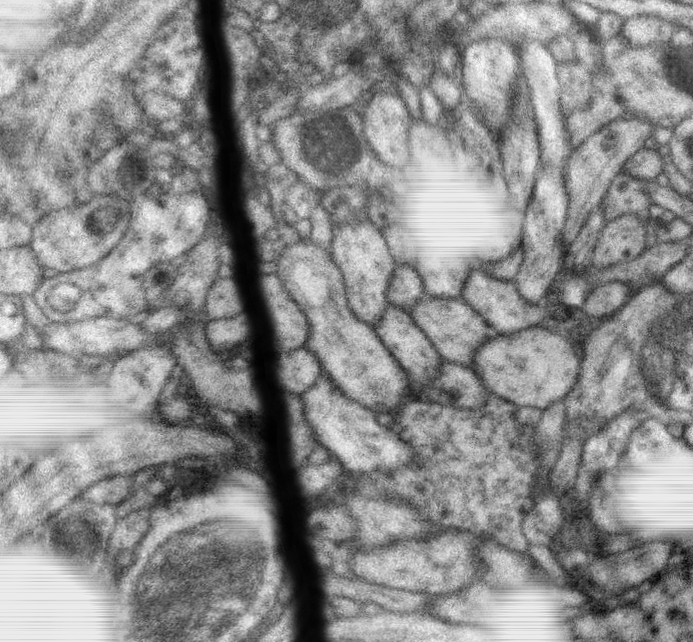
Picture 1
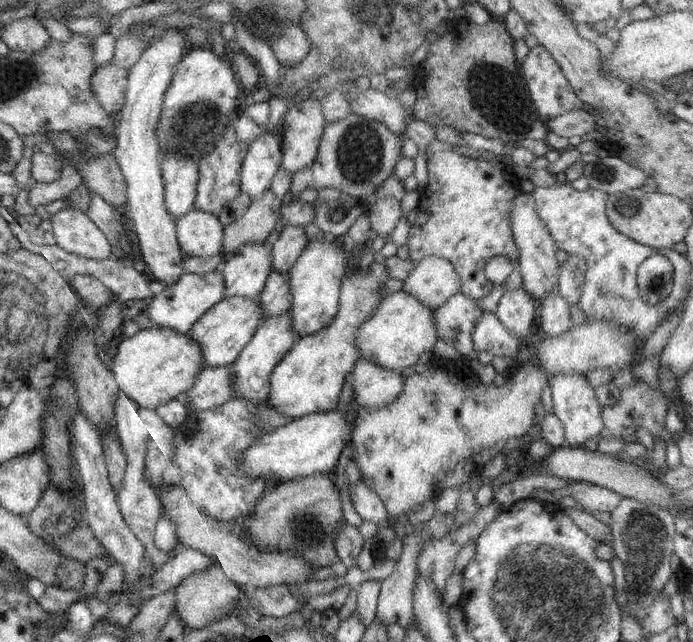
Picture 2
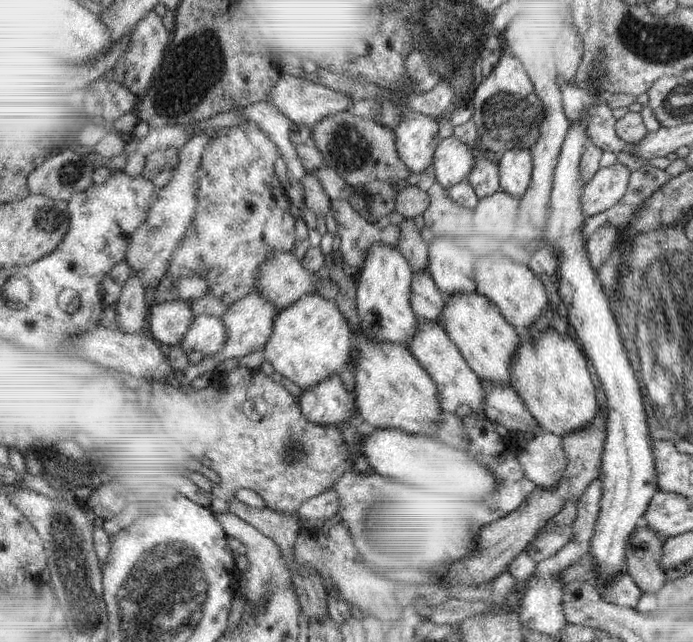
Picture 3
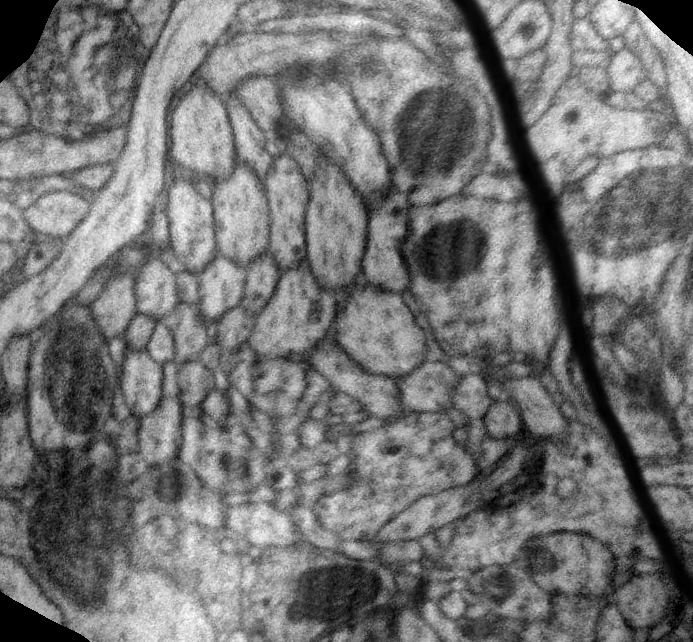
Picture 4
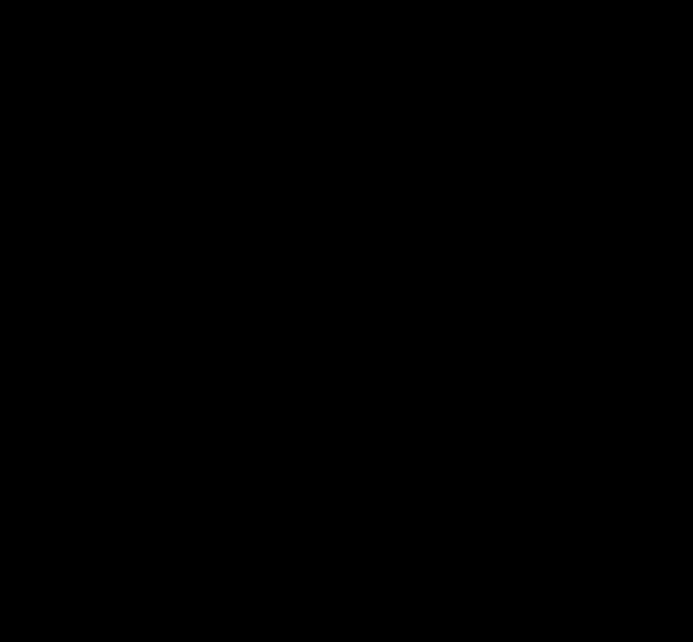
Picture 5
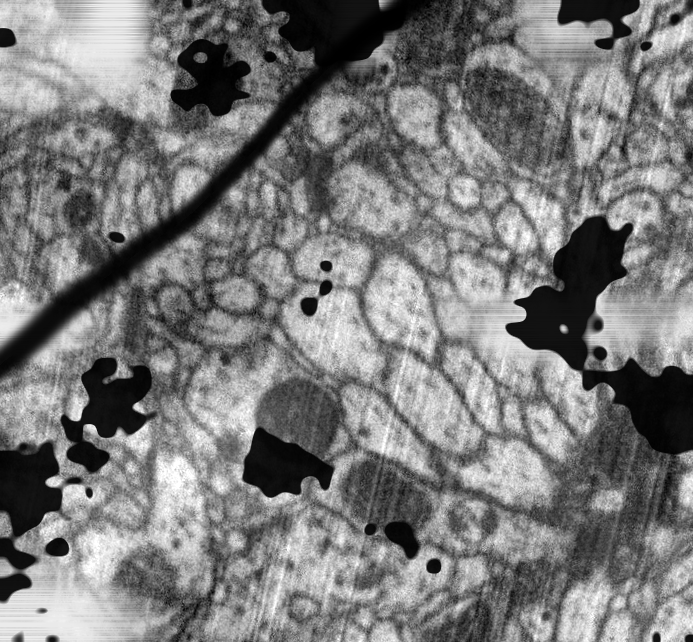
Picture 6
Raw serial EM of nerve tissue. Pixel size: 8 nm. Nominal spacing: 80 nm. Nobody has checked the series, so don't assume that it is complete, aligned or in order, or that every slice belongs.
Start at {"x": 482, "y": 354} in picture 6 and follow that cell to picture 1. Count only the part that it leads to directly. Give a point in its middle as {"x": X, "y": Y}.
{"x": 457, "y": 328}

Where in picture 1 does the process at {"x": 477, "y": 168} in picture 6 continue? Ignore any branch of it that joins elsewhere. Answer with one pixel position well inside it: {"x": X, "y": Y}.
{"x": 433, "y": 153}

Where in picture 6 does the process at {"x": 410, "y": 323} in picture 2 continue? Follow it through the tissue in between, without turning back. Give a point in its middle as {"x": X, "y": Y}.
{"x": 328, "y": 324}

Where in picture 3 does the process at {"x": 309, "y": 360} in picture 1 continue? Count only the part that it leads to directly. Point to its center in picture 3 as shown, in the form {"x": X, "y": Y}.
{"x": 325, "y": 403}

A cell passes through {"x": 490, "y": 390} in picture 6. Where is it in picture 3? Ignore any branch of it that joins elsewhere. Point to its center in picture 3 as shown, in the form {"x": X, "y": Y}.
{"x": 462, "y": 391}

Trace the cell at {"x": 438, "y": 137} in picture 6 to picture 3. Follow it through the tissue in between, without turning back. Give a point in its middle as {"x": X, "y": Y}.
{"x": 418, "y": 140}

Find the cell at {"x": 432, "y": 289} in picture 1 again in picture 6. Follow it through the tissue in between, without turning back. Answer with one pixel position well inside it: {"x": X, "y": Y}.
{"x": 480, "y": 282}

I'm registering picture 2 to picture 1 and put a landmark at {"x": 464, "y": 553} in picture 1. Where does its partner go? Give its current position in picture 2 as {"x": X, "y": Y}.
{"x": 239, "y": 545}

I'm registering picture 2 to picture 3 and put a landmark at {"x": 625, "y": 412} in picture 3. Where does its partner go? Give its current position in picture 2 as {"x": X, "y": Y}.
{"x": 66, "y": 358}

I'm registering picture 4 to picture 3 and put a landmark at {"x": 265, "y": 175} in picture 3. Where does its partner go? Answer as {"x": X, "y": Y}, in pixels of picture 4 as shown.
{"x": 340, "y": 485}

